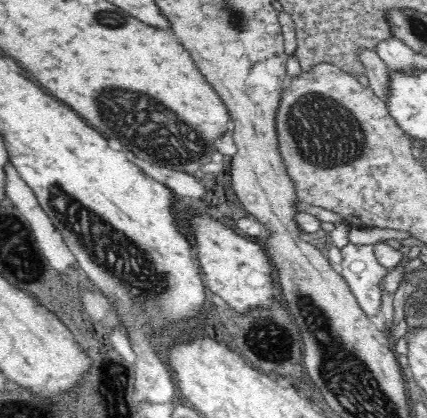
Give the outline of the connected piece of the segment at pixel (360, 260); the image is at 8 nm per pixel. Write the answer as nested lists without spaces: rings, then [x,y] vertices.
[[[348,243],[341,249],[342,254],[342,274],[344,280],[350,285],[351,292],[355,295],[360,307],[365,311],[365,314],[369,317],[379,316],[379,308],[381,308],[381,302],[383,302],[383,296],[381,296],[381,281],[388,275],[391,270],[395,270],[393,267],[385,267],[377,261],[374,254],[374,245],[361,244],[355,245]]]

